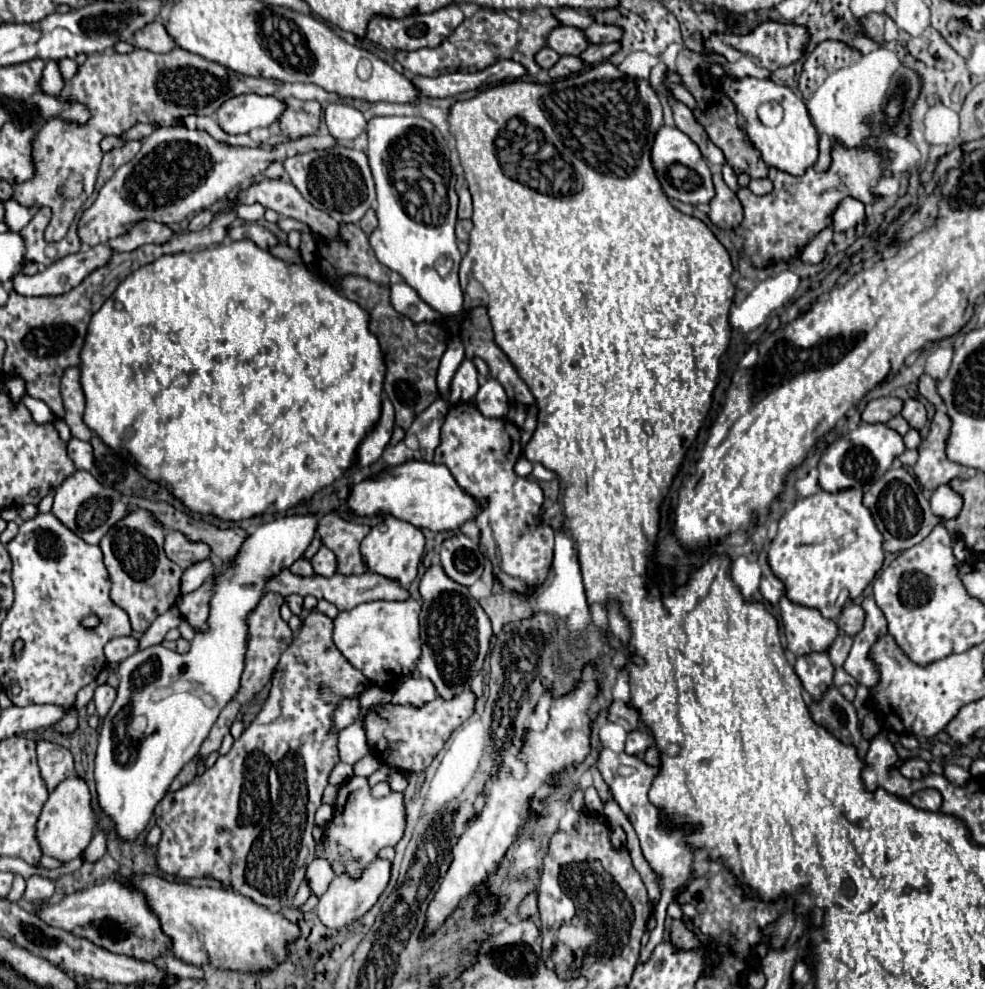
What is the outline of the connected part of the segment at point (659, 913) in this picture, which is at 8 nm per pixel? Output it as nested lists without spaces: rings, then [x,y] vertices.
[[[602,743],[600,753],[598,753],[598,771],[602,773],[604,781],[608,783],[614,801],[620,805],[620,809],[626,813],[626,817],[630,819],[630,823],[634,825],[638,837],[640,837],[640,845],[644,851],[646,861],[652,865],[652,869],[660,875],[660,885],[662,885],[662,899],[660,903],[654,907],[654,919],[656,919],[656,927],[654,931],[650,931],[650,941],[646,947],[642,947],[640,953],[640,961],[646,961],[650,957],[650,953],[654,951],[654,947],[662,941],[664,935],[664,919],[666,919],[666,907],[670,905],[670,901],[676,897],[678,889],[686,885],[686,881],[690,879],[690,863],[692,863],[692,851],[684,845],[684,833],[682,831],[668,831],[668,829],[658,829],[658,819],[660,819],[660,811],[648,801],[648,789],[650,783],[656,775],[656,767],[648,767],[642,761],[638,761],[632,755],[626,753],[614,753],[608,745]]]

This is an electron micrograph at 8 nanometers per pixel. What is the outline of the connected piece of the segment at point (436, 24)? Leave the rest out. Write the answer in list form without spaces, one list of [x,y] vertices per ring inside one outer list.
[[[448,5],[442,7],[434,13],[424,13],[424,15],[410,15],[410,17],[402,17],[402,19],[394,19],[394,17],[384,17],[384,15],[374,15],[368,23],[368,31],[366,31],[366,39],[382,45],[384,49],[400,49],[400,51],[418,51],[424,47],[438,47],[446,37],[450,37],[450,33],[454,33],[454,29],[462,23],[464,15],[456,5]]]

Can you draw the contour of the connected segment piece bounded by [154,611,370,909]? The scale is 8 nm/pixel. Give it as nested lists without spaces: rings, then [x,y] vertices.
[[[312,611],[306,615],[306,619],[302,621],[300,633],[298,637],[290,643],[290,647],[282,653],[282,659],[274,671],[272,677],[272,687],[268,693],[268,699],[264,701],[262,709],[258,711],[256,719],[246,727],[246,731],[240,735],[240,739],[234,741],[232,749],[218,757],[218,761],[214,763],[214,767],[206,769],[204,775],[196,775],[192,783],[188,783],[186,787],[174,791],[174,793],[166,793],[166,797],[156,805],[154,817],[156,817],[156,825],[162,829],[162,841],[158,843],[158,867],[164,873],[170,875],[178,875],[178,877],[214,877],[218,879],[226,889],[238,891],[244,897],[250,897],[252,901],[256,901],[262,907],[276,907],[282,901],[290,901],[296,895],[296,889],[300,887],[300,883],[304,881],[304,873],[306,867],[310,865],[310,861],[314,859],[314,837],[312,837],[312,829],[314,829],[314,813],[322,803],[322,791],[328,785],[328,773],[332,771],[332,767],[340,761],[338,757],[338,733],[334,731],[334,711],[338,709],[338,703],[346,697],[360,697],[368,687],[370,681],[358,671],[354,669],[336,649],[334,641],[332,641],[332,619],[326,617],[320,611]]]

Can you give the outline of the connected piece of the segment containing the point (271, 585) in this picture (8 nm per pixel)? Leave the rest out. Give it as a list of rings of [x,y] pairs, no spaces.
[[[284,569],[278,577],[270,579],[266,587],[270,591],[274,591],[274,593],[280,593],[280,595],[292,595],[292,593],[298,593],[302,597],[314,595],[316,599],[326,599],[326,601],[334,603],[340,611],[352,609],[352,607],[356,607],[360,603],[376,601],[376,599],[402,601],[402,599],[408,599],[410,597],[408,591],[398,585],[398,581],[392,581],[392,579],[374,575],[374,573],[364,573],[364,575],[342,575],[342,573],[336,573],[332,577],[320,577],[320,575],[314,575],[314,577],[298,577],[298,575],[292,575],[288,569]]]

